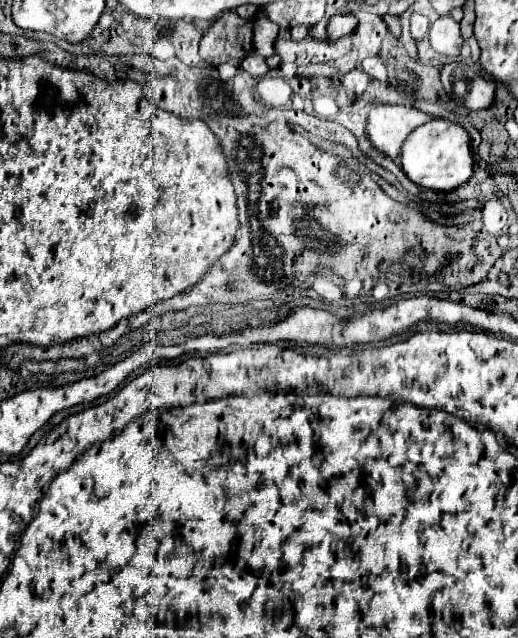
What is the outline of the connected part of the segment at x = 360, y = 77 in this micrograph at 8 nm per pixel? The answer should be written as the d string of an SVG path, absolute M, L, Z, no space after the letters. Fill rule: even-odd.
M351 70L349 74L343 74L343 76L341 76L343 88L345 88L349 94L353 94L353 96L361 96L361 94L367 90L369 82L371 82L371 78L369 78L365 72L361 72L361 70Z

